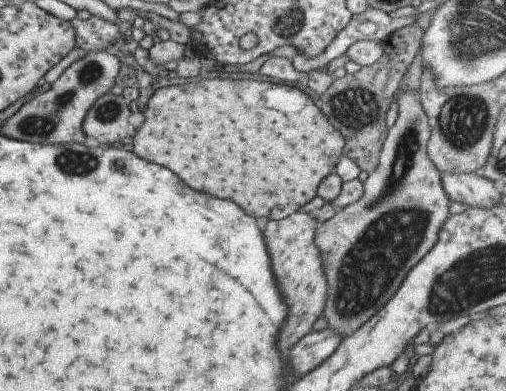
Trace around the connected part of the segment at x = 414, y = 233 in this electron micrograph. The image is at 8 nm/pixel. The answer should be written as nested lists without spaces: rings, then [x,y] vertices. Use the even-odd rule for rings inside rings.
[[[402,87],[399,91],[397,90],[397,94],[400,94],[396,98],[397,118],[391,128],[385,129],[383,147],[381,148],[377,165],[373,168],[373,171],[368,173],[369,175],[365,179],[365,182],[362,183],[363,194],[361,194],[361,198],[359,198],[357,202],[353,202],[341,209],[336,208],[336,212],[331,218],[327,218],[325,222],[318,222],[317,228],[315,228],[315,246],[317,246],[317,250],[321,252],[323,274],[325,274],[325,282],[327,282],[327,300],[325,300],[325,306],[323,306],[323,312],[321,312],[320,317],[327,322],[327,326],[329,326],[335,334],[339,334],[342,338],[351,335],[365,320],[369,320],[369,318],[389,300],[393,292],[398,288],[398,285],[402,283],[402,279],[407,275],[407,272],[409,272],[409,270],[429,252],[429,248],[435,244],[437,232],[439,232],[441,224],[443,224],[449,216],[449,198],[443,191],[440,175],[439,172],[437,172],[435,164],[433,164],[433,162],[429,160],[429,156],[427,156],[427,142],[429,142],[431,128],[429,128],[427,117],[425,117],[420,106],[419,89],[420,88],[405,90],[404,87]]]

